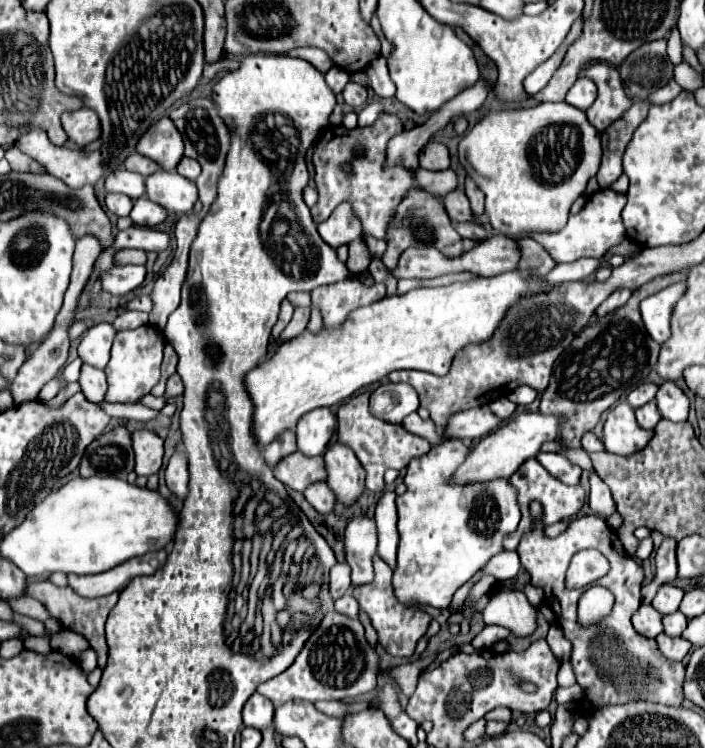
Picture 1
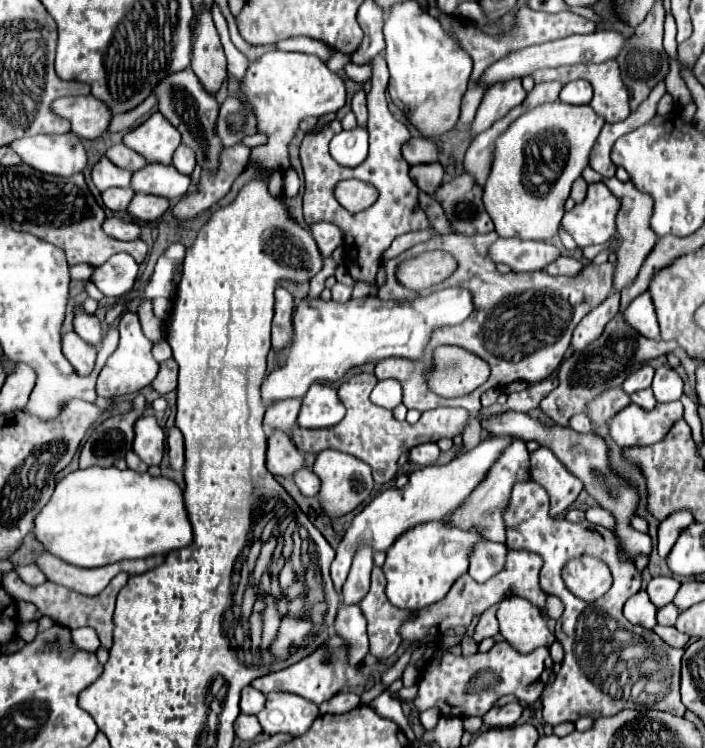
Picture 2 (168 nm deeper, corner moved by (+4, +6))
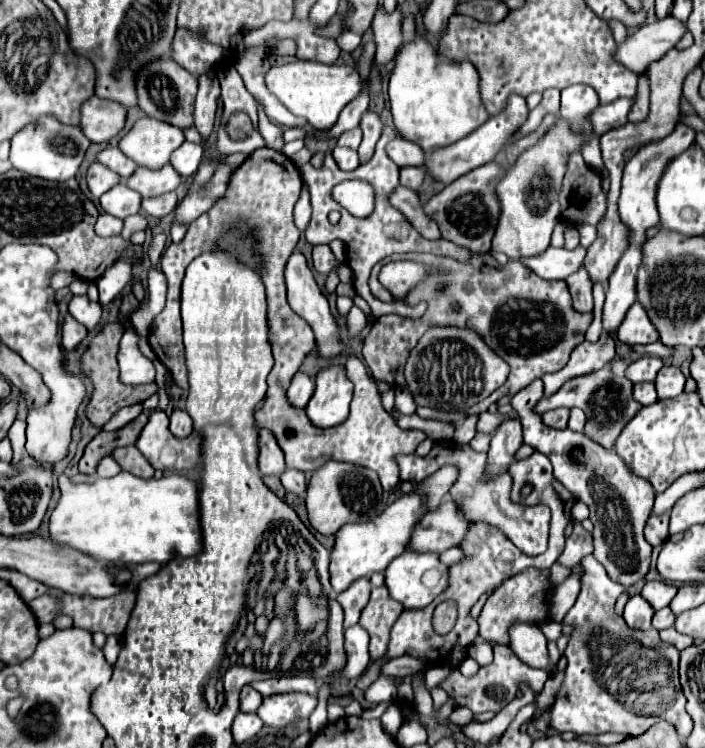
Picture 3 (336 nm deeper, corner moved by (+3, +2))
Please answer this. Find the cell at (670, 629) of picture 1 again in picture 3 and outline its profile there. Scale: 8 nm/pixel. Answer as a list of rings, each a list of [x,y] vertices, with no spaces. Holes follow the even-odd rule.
[[[664,607],[664,609],[660,609],[660,611],[654,613],[654,617],[652,617],[652,627],[658,629],[658,631],[668,629],[668,627],[674,625],[674,619],[676,619],[676,617],[674,617],[672,609],[670,609],[670,607]]]

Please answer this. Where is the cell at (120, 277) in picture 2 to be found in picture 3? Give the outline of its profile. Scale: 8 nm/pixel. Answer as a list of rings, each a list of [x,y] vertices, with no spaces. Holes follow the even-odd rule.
[[[114,263],[106,269],[102,279],[96,281],[100,291],[100,305],[108,305],[132,279],[132,265]]]

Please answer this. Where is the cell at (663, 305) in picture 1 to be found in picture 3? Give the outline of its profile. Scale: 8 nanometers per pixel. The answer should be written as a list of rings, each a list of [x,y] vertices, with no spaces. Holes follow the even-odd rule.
[[[636,301],[628,313],[624,323],[618,327],[616,331],[618,339],[626,345],[636,345],[636,343],[654,343],[658,341],[658,331],[656,327],[650,323],[644,307]]]

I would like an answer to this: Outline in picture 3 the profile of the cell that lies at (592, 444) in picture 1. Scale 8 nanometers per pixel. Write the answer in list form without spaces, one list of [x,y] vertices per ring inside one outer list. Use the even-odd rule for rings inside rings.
[[[570,409],[570,421],[568,421],[568,429],[572,431],[582,431],[584,429],[584,423],[586,423],[586,415],[584,411],[580,409]]]

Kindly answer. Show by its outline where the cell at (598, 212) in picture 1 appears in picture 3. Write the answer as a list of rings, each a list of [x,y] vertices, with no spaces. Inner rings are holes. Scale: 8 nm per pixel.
[[[580,225],[578,231],[580,231],[580,245],[582,247],[590,247],[592,241],[596,239],[596,227],[592,227],[592,225]]]

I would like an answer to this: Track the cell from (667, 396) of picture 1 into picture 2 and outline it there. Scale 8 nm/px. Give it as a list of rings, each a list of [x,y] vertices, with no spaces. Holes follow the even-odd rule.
[[[665,365],[665,367],[659,367],[655,371],[655,379],[653,379],[651,389],[653,389],[655,399],[659,403],[679,401],[683,395],[683,381],[669,365]]]

